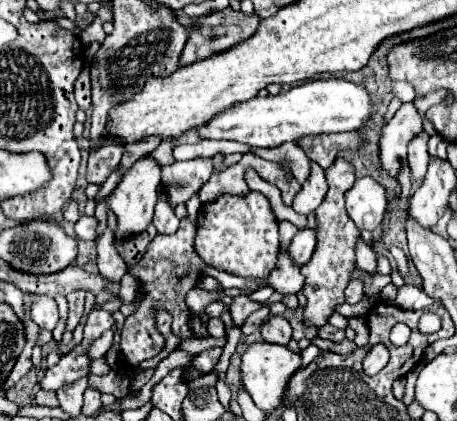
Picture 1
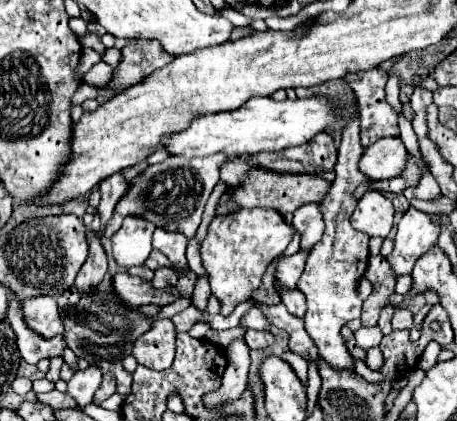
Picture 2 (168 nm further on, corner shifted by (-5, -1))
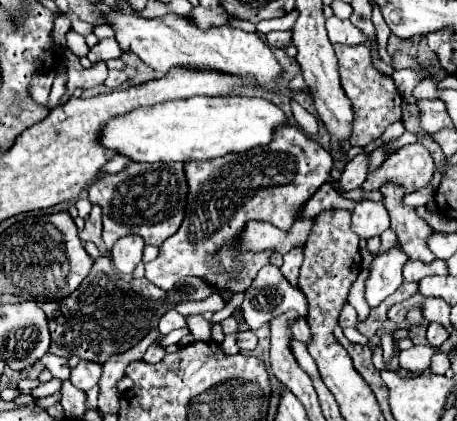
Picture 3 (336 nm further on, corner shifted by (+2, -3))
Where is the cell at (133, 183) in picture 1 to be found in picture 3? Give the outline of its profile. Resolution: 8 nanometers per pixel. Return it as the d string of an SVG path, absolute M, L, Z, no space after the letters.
M136 235L122 237L112 247L112 263L120 273L132 273L134 267L142 261L144 241Z

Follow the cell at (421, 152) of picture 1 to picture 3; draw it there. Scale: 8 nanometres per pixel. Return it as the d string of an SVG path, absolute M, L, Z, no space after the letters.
M422 67L422 71L400 69L400 71L394 71L394 73L392 73L392 79L394 79L394 83L396 83L400 95L402 95L402 97L410 97L412 91L414 91L414 87L418 85L418 81L420 81L424 75L428 75L428 73L430 73L428 67Z

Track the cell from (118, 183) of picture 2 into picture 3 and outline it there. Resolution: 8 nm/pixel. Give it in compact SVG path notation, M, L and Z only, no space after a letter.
M98 205L92 207L90 211L90 217L86 221L86 227L80 231L80 239L86 239L86 241L92 241L102 253L106 251L104 243L102 243L102 209Z

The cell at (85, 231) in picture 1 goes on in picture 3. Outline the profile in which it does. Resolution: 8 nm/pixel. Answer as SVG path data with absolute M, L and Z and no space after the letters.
M130 163L116 175L104 175L88 187L90 203L102 207L102 239L108 249L124 235L140 235L146 245L162 245L184 219L186 177L182 163Z

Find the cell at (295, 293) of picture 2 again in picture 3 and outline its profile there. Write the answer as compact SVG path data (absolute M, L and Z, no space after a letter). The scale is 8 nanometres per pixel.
M298 317L296 321L292 321L292 323L290 323L290 331L292 331L294 339L300 341L300 343L304 343L304 345L308 345L308 343L312 341L312 335L310 335L310 331L308 331L308 323L306 323L304 317Z

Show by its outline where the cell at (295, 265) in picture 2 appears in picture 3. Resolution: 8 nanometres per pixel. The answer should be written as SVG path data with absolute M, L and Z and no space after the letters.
M262 267L252 285L246 289L242 303L242 313L248 327L256 331L288 309L296 309L300 316L307 316L308 303L304 293L292 287L278 267Z

